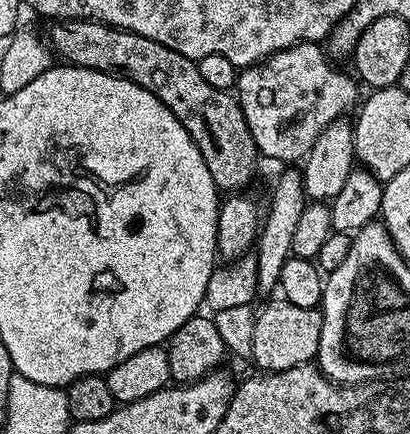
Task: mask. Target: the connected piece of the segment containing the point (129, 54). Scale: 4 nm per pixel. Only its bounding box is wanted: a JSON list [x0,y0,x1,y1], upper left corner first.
[47,18,259,192]

